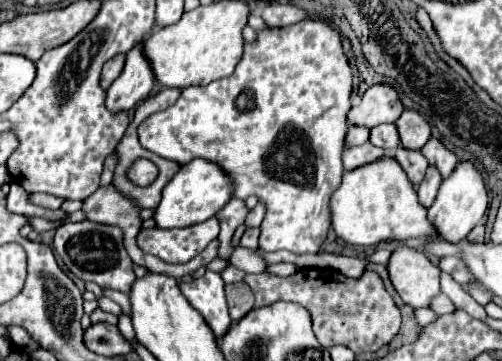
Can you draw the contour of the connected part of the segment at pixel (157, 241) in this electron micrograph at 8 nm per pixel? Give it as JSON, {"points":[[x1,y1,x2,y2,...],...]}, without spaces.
{"points":[[212,217,204,223,176,231,160,231,158,227,142,229,138,235,138,243,142,249,146,249,146,253,158,255,168,263,186,263,202,253,206,245,218,237,218,233,218,219]]}

